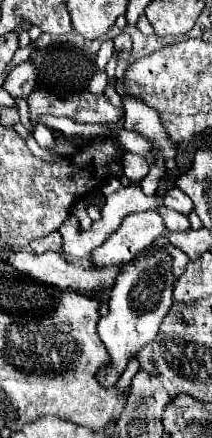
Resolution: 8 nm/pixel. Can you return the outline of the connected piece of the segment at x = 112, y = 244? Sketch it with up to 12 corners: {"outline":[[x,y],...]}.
{"outline":[[135,212],[91,252],[97,268],[125,264],[167,228],[153,212]]}

